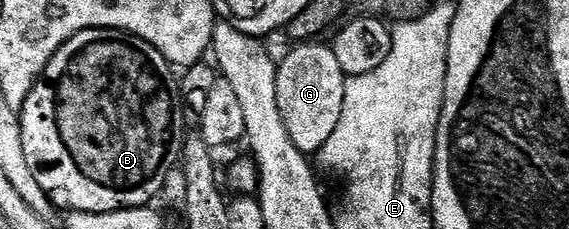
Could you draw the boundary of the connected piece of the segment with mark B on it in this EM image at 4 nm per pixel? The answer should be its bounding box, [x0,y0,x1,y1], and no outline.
[18,30,186,212]

